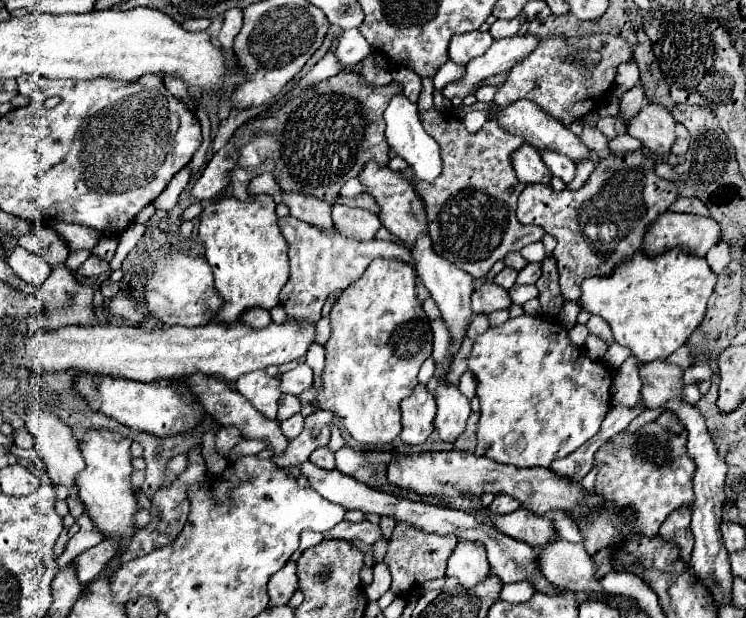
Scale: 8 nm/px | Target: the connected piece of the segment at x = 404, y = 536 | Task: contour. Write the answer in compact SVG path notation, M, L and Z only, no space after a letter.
M398 521L392 531L392 537L388 539L388 551L384 557L384 563L388 565L392 575L390 591L396 597L406 597L424 581L444 577L444 563L448 561L448 555L452 553L452 547L456 547L456 543L456 535L436 535L418 529L406 521Z

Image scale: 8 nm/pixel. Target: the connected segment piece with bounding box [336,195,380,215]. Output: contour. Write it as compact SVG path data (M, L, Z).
M358 195L358 197L354 197L354 199L338 197L336 203L348 205L348 207L362 207L362 209L368 209L368 211L372 211L372 213L376 213L376 215L380 213L380 207L378 207L378 203L376 203L376 199L374 199L372 195Z

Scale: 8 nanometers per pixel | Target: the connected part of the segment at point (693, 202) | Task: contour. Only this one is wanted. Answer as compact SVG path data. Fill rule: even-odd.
M680 197L670 207L670 211L674 211L674 213L696 213L696 215L704 215L704 217L710 215L708 207L700 199L696 199L696 197Z

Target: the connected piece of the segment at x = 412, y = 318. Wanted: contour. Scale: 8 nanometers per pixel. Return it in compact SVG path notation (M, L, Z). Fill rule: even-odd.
M374 259L368 271L340 295L340 301L332 307L330 321L332 337L326 343L322 389L316 391L310 387L298 395L300 401L318 401L320 409L328 407L358 443L382 445L394 441L400 435L400 401L414 391L420 365L432 353L430 323L416 299L416 271L400 261Z

